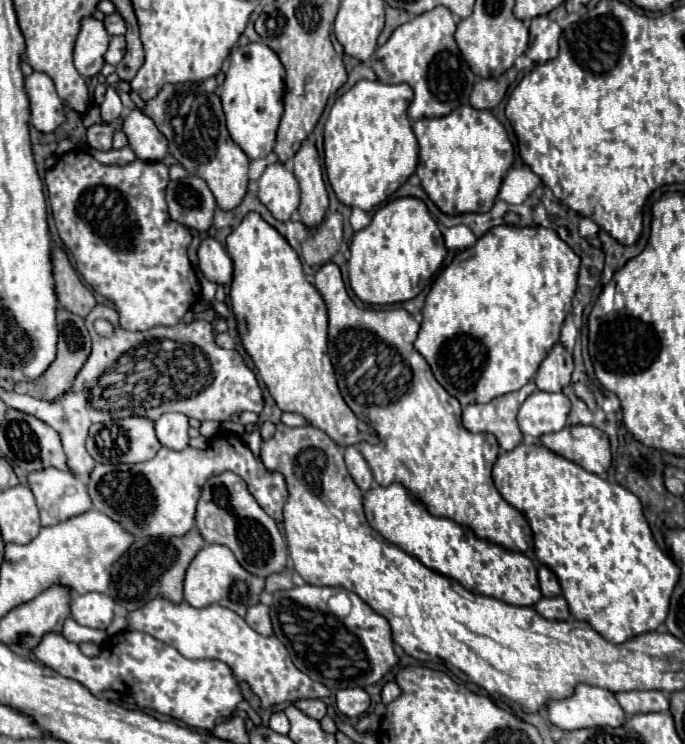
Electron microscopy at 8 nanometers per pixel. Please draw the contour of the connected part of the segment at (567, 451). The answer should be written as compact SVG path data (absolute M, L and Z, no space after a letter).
M568 426L560 432L544 434L540 444L592 474L604 474L612 462L608 436L594 426Z

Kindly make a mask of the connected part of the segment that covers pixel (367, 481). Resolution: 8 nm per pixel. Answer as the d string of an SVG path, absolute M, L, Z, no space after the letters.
M348 446L344 450L344 460L346 460L346 466L348 466L348 472L350 476L354 478L356 486L362 490L362 492L368 492L374 484L374 478L372 478L372 472L368 468L368 462L364 460L364 456L354 448L354 446Z

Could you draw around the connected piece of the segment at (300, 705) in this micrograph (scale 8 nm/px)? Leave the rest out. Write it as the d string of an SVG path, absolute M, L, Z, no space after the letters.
M296 700L294 706L314 720L322 720L326 716L326 704L322 700Z

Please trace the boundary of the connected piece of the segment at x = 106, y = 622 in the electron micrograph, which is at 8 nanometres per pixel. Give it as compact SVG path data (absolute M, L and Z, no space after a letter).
M90 592L72 600L72 618L88 628L106 630L114 618L114 600L108 594Z

